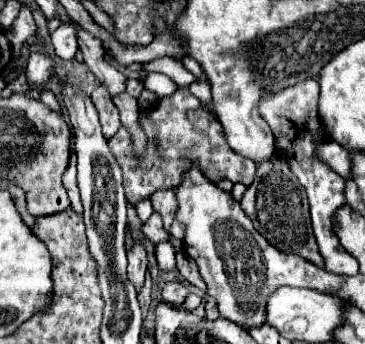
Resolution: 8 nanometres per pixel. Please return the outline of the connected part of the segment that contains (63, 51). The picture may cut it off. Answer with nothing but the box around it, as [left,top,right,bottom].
[52,22,82,60]

